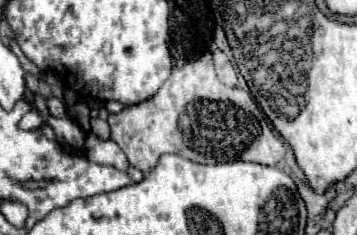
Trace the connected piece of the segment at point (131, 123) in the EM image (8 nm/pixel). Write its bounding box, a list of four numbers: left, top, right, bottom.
[109,51,285,173]

